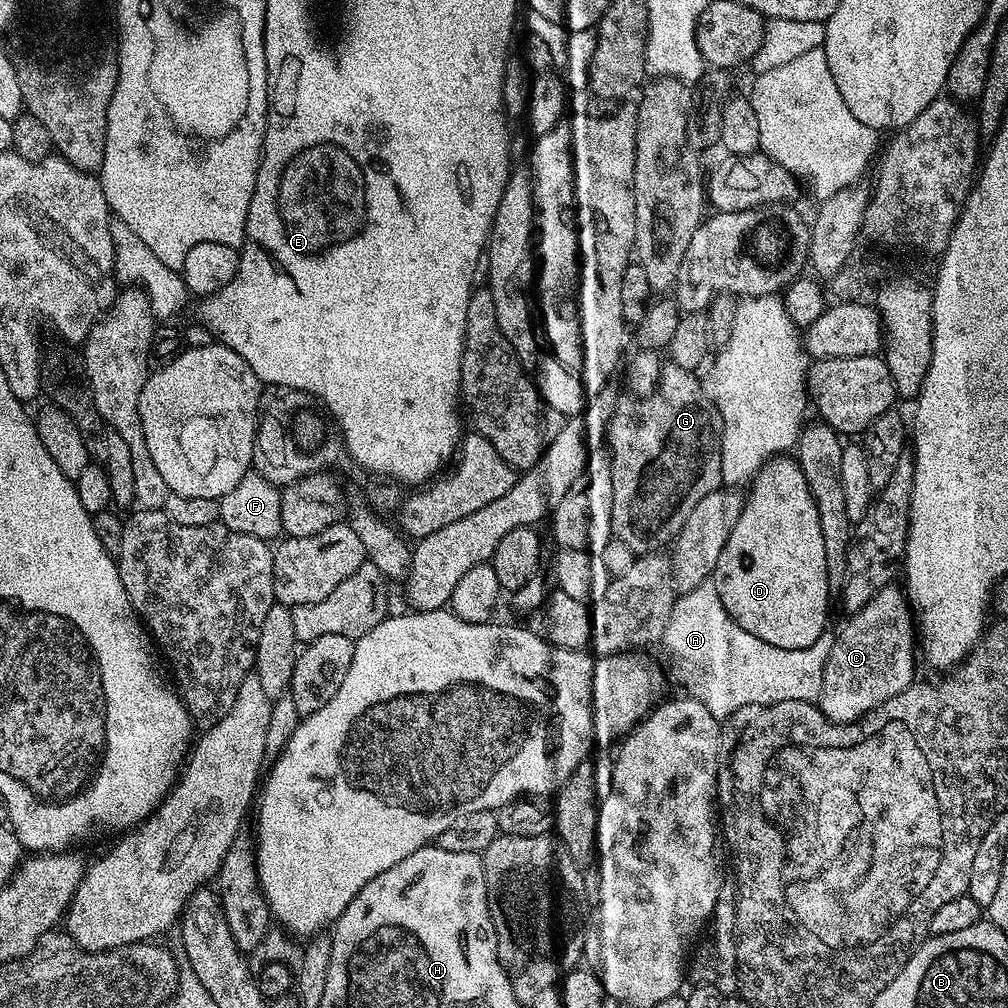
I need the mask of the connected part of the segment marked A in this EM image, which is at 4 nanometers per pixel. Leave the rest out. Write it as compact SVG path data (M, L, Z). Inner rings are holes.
M711 579L702 582L702 586L698 586L695 592L680 592L677 595L674 610L670 610L670 622L666 622L662 647L672 659L672 676L688 691L685 693L691 699L702 702L702 706L706 706L706 710L710 710L716 720L723 722L730 714L734 714L734 710L742 710L742 706L791 700L819 701L823 671L833 639L833 633L825 630L818 642L810 642L810 646L802 650L782 650L778 646L770 646L770 642L754 638L754 634L742 630L742 626L730 618L726 606L722 606L722 598L718 598L718 586Z

